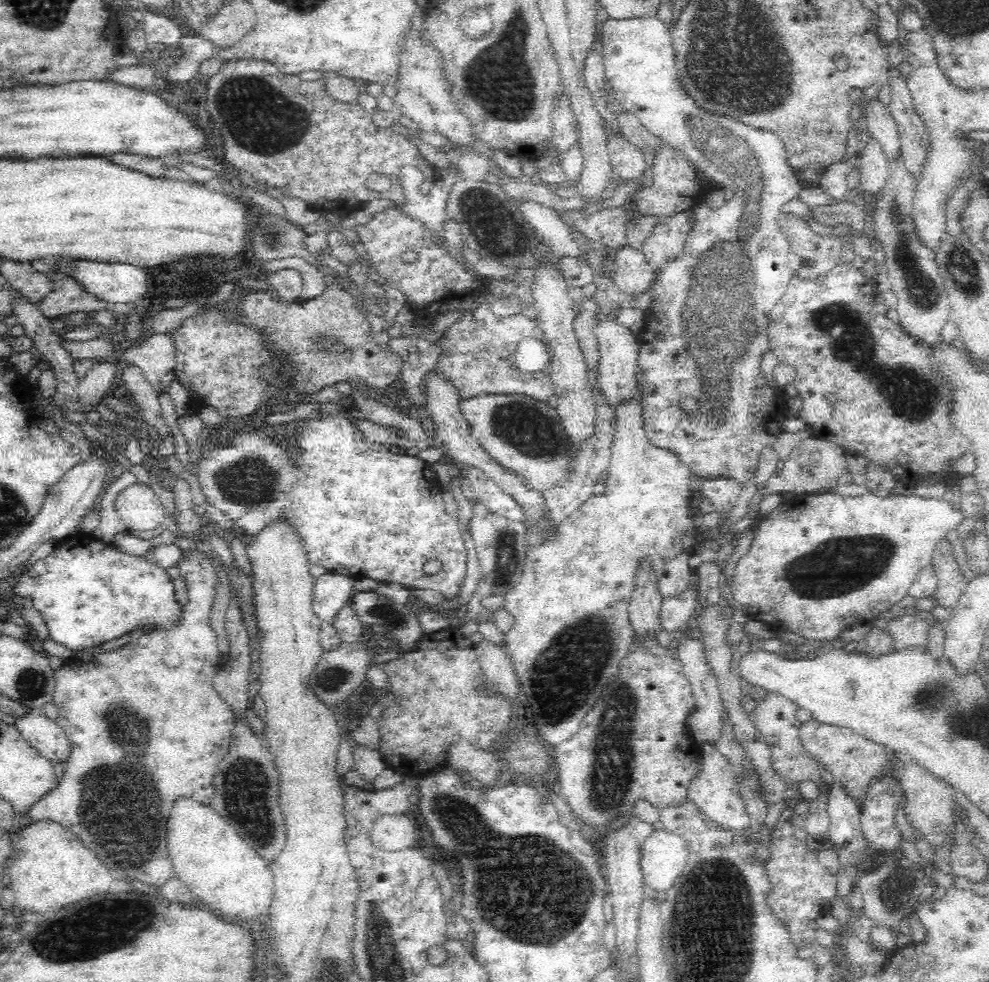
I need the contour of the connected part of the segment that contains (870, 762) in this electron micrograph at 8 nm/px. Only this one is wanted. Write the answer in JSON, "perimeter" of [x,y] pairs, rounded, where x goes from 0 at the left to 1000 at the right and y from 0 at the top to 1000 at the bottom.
{"perimeter":[[[815,734],[809,740],[809,754],[818,768],[841,787],[842,792],[850,794],[854,803],[863,812],[874,812],[880,794],[894,782],[896,765],[894,760],[867,748],[859,740],[833,737],[827,734]]]}

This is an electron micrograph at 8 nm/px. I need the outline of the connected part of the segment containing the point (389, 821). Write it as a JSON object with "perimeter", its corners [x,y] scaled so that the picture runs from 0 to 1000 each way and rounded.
{"perimeter":[[[390,830],[380,835],[375,842],[375,857],[384,866],[406,866],[423,862],[423,847],[416,832],[410,830]]]}

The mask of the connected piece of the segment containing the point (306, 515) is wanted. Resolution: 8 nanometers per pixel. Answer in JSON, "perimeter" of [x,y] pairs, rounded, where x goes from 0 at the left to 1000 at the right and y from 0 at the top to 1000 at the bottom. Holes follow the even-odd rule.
{"perimeter":[[[342,405],[340,413],[344,413],[344,422],[332,422],[332,424],[322,424],[322,426],[299,426],[297,430],[289,436],[287,442],[273,442],[265,433],[264,428],[260,427],[257,430],[255,423],[243,425],[244,432],[241,436],[237,436],[229,448],[229,452],[220,448],[213,442],[214,456],[210,458],[199,459],[196,462],[196,483],[202,493],[202,499],[206,503],[206,509],[222,519],[224,523],[229,523],[235,530],[240,539],[247,542],[247,549],[255,549],[261,546],[271,537],[287,537],[291,541],[291,545],[295,545],[295,549],[299,549],[299,556],[305,561],[307,569],[315,574],[325,574],[329,576],[334,584],[350,585],[356,589],[377,589],[385,593],[401,593],[413,600],[431,599],[442,600],[450,609],[459,610],[463,607],[465,599],[468,597],[469,589],[471,589],[471,559],[465,541],[465,535],[461,524],[453,524],[449,518],[449,510],[447,510],[447,502],[445,489],[442,484],[436,479],[434,473],[420,464],[410,462],[400,462],[400,468],[396,466],[396,460],[392,462],[392,457],[389,453],[376,451],[370,447],[368,442],[360,435],[359,427],[354,428],[352,420],[360,416],[359,410],[354,405]],[[435,568],[442,568],[448,572],[448,577],[441,586],[430,584],[428,574],[433,572]]]}

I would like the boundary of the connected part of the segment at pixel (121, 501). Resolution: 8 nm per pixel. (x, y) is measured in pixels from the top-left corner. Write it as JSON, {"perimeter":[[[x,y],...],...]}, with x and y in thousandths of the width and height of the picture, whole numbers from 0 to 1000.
{"perimeter":[[[131,493],[121,500],[116,509],[116,517],[122,532],[133,541],[157,541],[169,526],[162,507],[148,493]]]}

